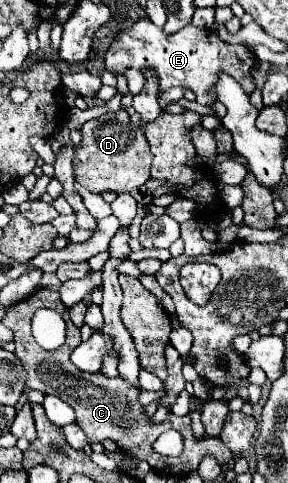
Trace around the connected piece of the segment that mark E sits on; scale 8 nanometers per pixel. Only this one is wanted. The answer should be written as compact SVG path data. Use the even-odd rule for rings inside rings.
M148 16L136 20L132 28L122 30L110 44L106 52L106 70L112 74L124 74L128 68L134 70L154 70L158 76L160 90L168 90L172 86L186 86L196 94L200 104L212 104L214 96L208 92L210 86L218 80L218 72L226 72L234 76L244 90L250 94L254 90L252 70L254 56L246 46L230 46L222 42L212 30L198 28L194 24L184 26L176 34L164 34Z

